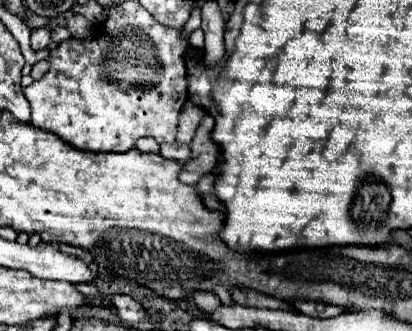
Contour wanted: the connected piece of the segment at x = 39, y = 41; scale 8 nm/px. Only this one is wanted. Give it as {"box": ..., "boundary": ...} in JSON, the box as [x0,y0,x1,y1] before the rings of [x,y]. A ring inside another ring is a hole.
{"box":[31,29,51,51],"boundary":[[[31,29],[31,49],[39,51],[45,49],[49,45],[51,37],[49,37],[49,29]]]}

